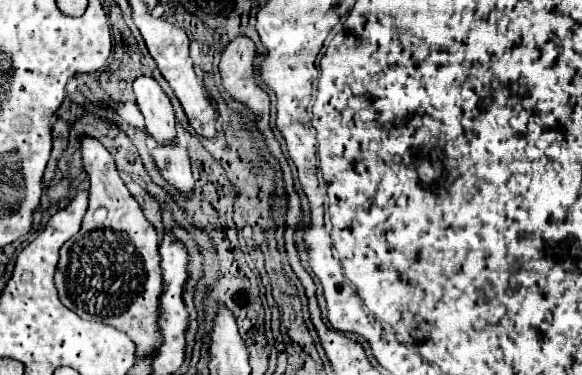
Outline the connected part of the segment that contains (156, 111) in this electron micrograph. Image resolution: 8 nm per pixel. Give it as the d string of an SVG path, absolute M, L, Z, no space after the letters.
M139 76L133 82L133 90L139 110L145 118L147 132L157 140L159 146L173 146L177 142L177 130L173 106L167 94L161 90L153 76Z

